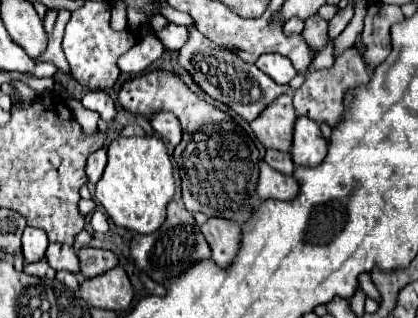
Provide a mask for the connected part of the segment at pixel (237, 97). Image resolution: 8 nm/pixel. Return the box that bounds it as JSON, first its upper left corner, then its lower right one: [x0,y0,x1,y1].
[179,29,289,121]

